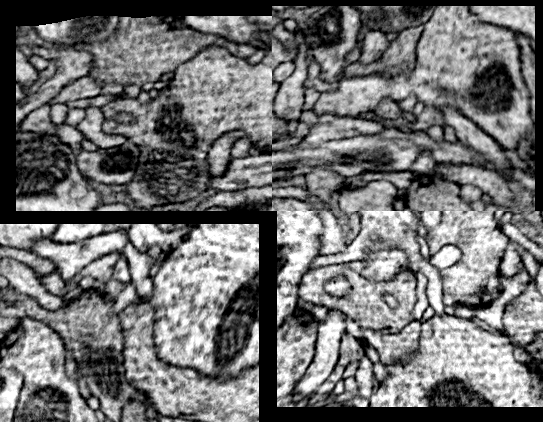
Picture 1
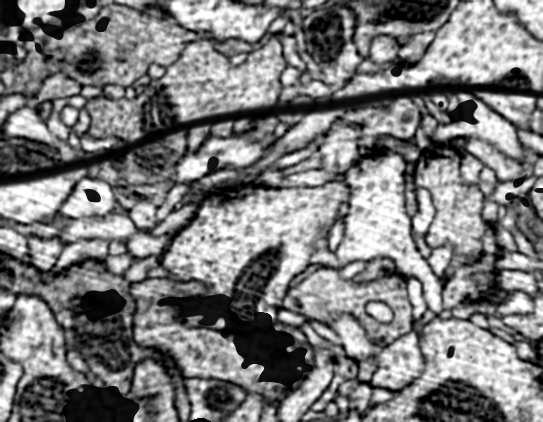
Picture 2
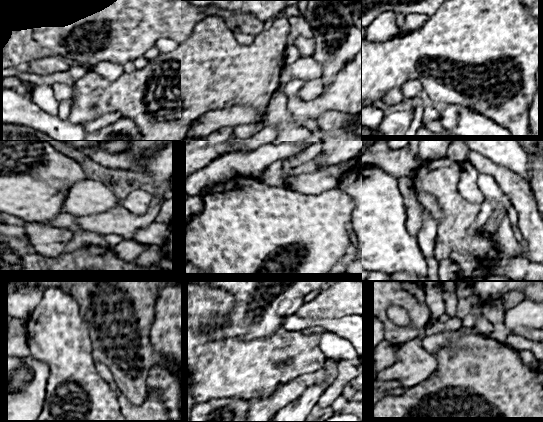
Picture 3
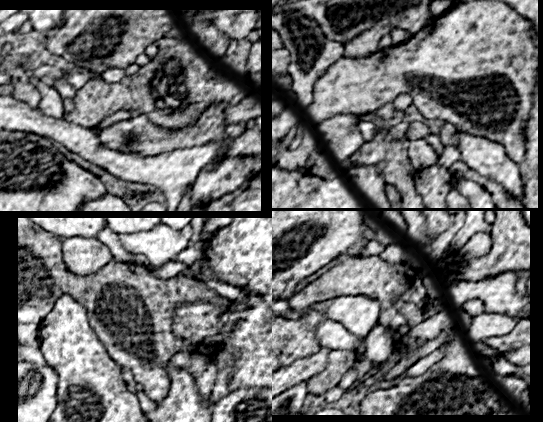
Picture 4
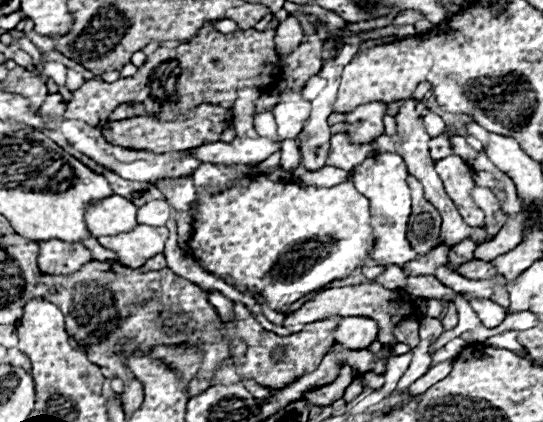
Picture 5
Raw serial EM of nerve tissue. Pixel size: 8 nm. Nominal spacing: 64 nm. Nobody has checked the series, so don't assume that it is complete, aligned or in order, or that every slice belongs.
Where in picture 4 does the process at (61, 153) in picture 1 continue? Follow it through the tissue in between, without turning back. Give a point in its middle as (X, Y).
(38, 196)

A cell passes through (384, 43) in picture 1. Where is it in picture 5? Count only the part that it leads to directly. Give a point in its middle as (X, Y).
(407, 18)

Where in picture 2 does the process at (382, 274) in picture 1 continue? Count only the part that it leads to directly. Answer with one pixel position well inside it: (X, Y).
(378, 267)

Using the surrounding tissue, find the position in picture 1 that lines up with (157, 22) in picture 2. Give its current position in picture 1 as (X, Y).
(169, 26)

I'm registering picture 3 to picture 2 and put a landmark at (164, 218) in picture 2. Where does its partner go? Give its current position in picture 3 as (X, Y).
(158, 209)

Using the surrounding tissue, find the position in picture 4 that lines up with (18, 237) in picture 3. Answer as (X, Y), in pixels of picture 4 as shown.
(50, 255)

